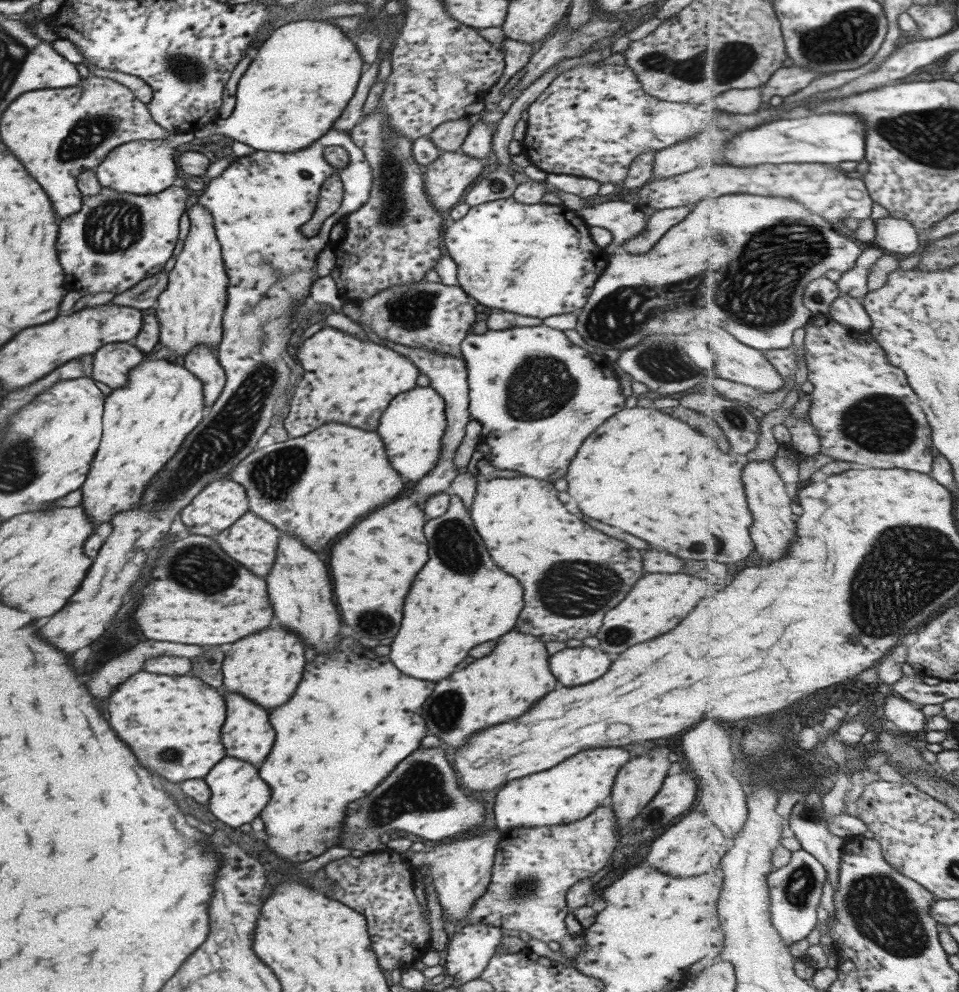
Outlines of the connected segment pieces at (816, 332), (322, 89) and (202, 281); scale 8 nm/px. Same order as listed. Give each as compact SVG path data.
M830 318L816 320L805 326L806 336L803 347L806 350L806 366L808 369L807 378L813 384L813 391L809 394L811 406L809 416L813 419L813 426L817 429L817 435L821 437L822 447L821 454L829 456L837 461L850 462L857 466L869 466L869 468L905 468L905 470L917 470L923 474L929 474L933 468L933 440L931 440L931 426L919 406L919 396L913 392L913 388L909 386L909 380L905 376L905 372L897 366L891 366L887 360L884 347L880 342L872 338L872 334L868 333L851 333L846 326L843 326L837 320Z
M303 18L277 27L257 46L248 68L236 85L235 108L225 119L217 118L203 126L202 135L223 134L233 141L255 146L257 150L293 152L309 146L325 134L355 92L359 75L365 68L353 39L349 39L329 20Z
M195 203L186 211L189 217L189 233L183 240L183 246L176 256L175 266L167 273L167 286L157 297L155 316L158 320L158 343L162 346L162 354L174 359L177 356L185 356L193 346L205 344L215 352L222 336L222 316L227 300L227 276L223 269L220 255L220 246L213 229L213 218L209 212Z

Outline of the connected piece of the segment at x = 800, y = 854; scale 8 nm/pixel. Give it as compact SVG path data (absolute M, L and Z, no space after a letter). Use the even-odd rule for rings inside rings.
M801 848L793 851L791 863L769 873L771 922L775 924L781 938L787 942L787 946L791 946L791 944L795 944L799 940L805 940L815 930L815 926L819 924L817 910L819 910L821 904L825 880L805 880L805 876L799 876L799 874L809 874L809 878L811 878L813 874L828 874L828 872L816 856Z

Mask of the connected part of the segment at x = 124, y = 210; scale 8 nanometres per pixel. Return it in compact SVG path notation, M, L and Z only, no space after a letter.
M175 185L148 195L100 186L97 193L83 195L80 209L61 220L57 230L55 246L63 274L75 282L77 290L116 295L157 273L173 254L186 196L186 190Z

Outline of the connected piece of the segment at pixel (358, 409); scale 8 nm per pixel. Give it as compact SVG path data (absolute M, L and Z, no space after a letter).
M313 302L308 310L305 312L306 324L310 326L321 322L323 328L297 348L297 358L305 374L293 389L289 412L283 419L285 432L289 438L297 438L329 422L347 424L365 432L375 430L379 414L387 406L387 402L393 396L416 387L417 367L397 352L381 348L373 342L361 342L349 334L327 328L325 318L333 312L329 304Z

